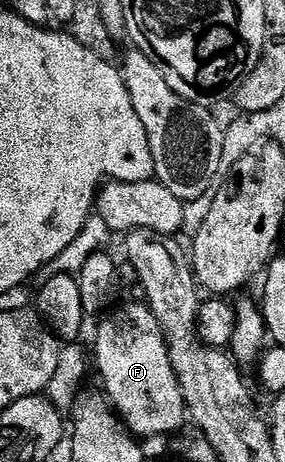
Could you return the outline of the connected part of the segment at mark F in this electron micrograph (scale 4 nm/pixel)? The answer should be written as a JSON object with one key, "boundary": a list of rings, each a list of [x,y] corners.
{"boundary":[[[148,305],[125,306],[114,312],[110,318],[102,317],[97,326],[97,335],[91,347],[91,362],[97,365],[97,374],[101,377],[100,389],[119,415],[120,421],[133,436],[142,434],[145,438],[153,438],[156,434],[169,434],[180,431],[180,426],[187,422],[187,411],[180,384],[173,373],[172,366],[166,358],[166,346],[161,335],[160,326]]]}

